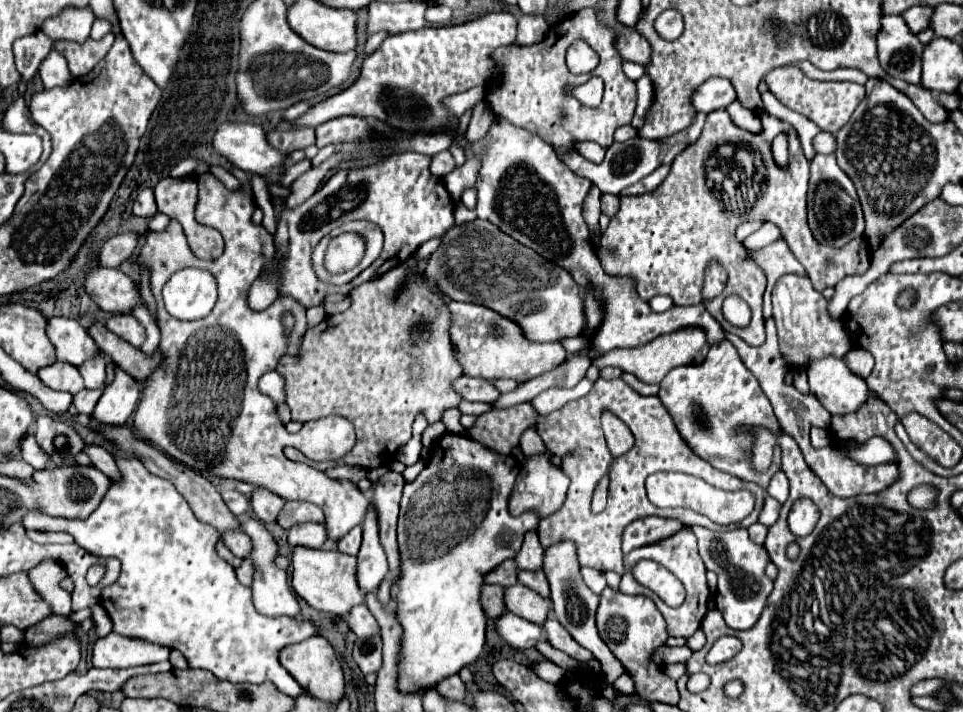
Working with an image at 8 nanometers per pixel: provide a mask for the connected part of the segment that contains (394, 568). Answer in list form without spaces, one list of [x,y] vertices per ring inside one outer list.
[[[389,471],[381,477],[375,485],[373,505],[379,513],[379,535],[389,559],[389,577],[393,581],[399,579],[399,545],[397,545],[397,515],[399,515],[399,501],[401,489],[405,479],[399,473]]]

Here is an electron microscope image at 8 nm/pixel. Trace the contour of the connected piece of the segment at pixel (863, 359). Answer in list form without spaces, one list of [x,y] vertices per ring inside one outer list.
[[[861,347],[852,348],[844,358],[847,366],[855,375],[867,377],[873,371],[873,357],[871,353],[861,349]]]

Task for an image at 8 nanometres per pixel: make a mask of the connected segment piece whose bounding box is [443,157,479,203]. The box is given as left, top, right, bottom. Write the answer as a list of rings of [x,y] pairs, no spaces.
[[[467,157],[465,165],[463,167],[457,167],[453,169],[443,181],[445,181],[445,187],[451,195],[451,199],[455,203],[461,201],[461,193],[465,187],[475,187],[475,181],[477,181],[477,171],[479,171],[479,159],[477,157]]]

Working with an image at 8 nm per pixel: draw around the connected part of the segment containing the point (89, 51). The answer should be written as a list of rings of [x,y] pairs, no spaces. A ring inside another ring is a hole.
[[[108,33],[103,39],[93,41],[87,39],[85,43],[75,41],[55,41],[55,49],[69,61],[69,69],[73,77],[86,75],[97,65],[110,50],[115,36]]]

